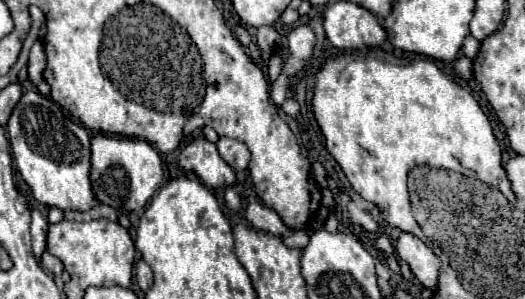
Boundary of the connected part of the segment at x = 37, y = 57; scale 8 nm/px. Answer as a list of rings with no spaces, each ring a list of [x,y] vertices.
[[[36,40],[34,46],[30,48],[30,60],[28,60],[28,80],[32,84],[42,82],[42,74],[46,70],[46,50],[42,40]]]

